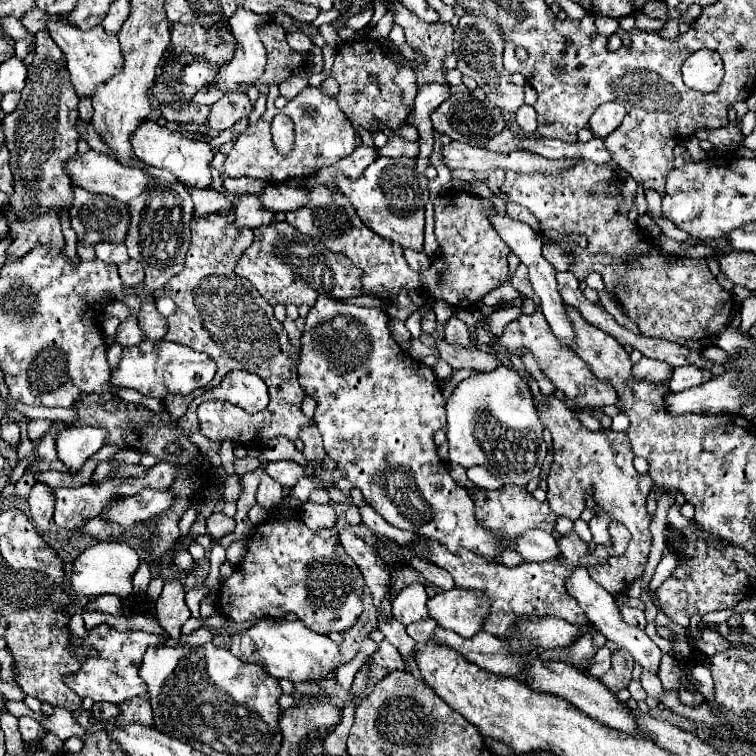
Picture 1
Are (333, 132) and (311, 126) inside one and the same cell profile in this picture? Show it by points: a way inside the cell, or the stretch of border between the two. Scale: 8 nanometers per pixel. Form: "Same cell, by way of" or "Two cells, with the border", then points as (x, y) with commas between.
Same cell, by way of (322, 130)

